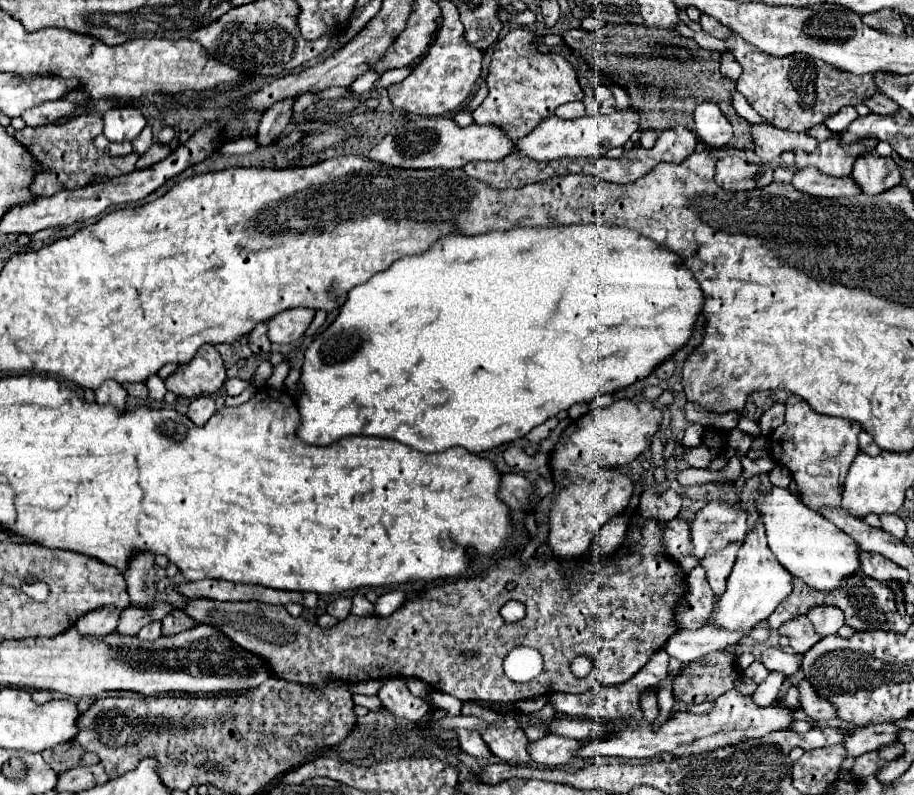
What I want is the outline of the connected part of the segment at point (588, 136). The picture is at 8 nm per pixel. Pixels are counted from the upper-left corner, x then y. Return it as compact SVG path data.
M628 106L624 112L612 114L594 114L576 120L562 120L562 118L548 118L544 120L532 134L518 140L518 152L526 154L532 160L556 160L556 158L578 158L578 156L602 156L606 150L624 146L630 136L640 128L640 116L634 106Z

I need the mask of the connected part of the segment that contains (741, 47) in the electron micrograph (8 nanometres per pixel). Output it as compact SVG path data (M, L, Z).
M732 34L726 40L730 52L742 66L742 76L736 80L736 90L746 96L750 106L776 128L806 132L812 126L824 122L828 116L834 116L842 106L854 106L868 98L876 88L828 88L828 66L822 60L812 60L806 56L788 56L774 58L762 54L756 46L750 46L746 40Z

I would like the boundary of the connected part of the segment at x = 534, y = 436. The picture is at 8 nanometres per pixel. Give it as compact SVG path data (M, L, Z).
M548 418L544 424L540 424L540 426L536 426L534 430L530 430L530 432L524 436L524 440L538 444L542 438L546 438L546 436L556 428L556 424L558 424L558 418Z

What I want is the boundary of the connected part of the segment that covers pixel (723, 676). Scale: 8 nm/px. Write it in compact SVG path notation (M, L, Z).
M716 650L700 660L694 660L684 668L674 682L674 698L686 704L690 702L710 702L734 688L734 680L740 676L736 666L736 654L726 650Z

